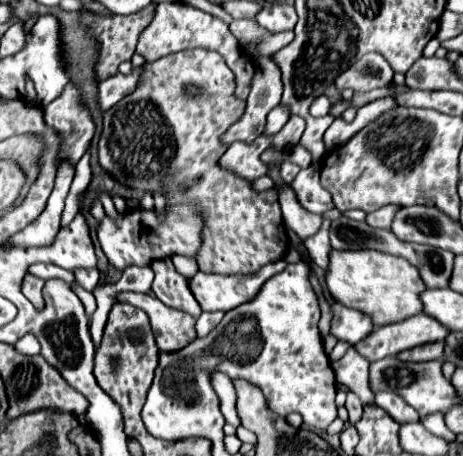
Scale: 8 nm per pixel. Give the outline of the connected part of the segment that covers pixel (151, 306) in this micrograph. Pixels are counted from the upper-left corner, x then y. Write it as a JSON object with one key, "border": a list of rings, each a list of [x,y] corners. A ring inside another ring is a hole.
{"border":[[[119,292],[117,302],[127,302],[147,312],[147,316],[151,318],[153,336],[157,340],[159,350],[163,352],[181,350],[185,344],[189,344],[197,336],[193,316],[177,308],[167,308],[159,298],[151,294]]]}

